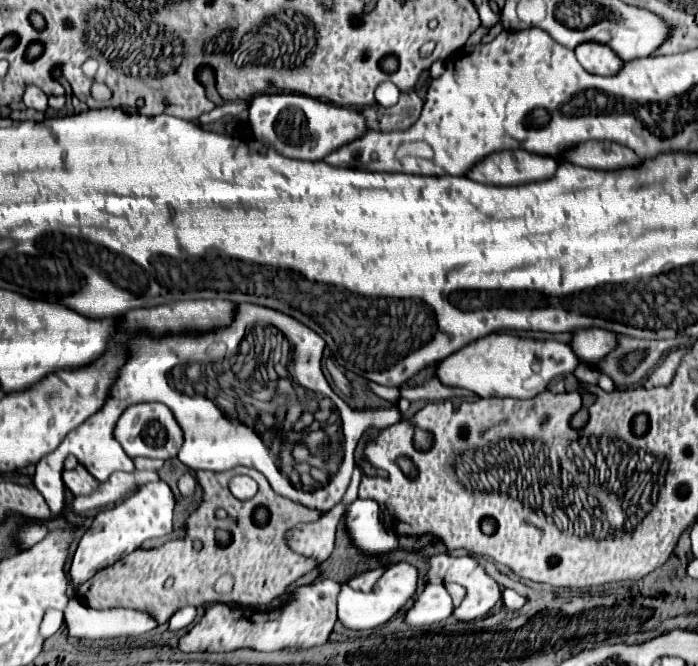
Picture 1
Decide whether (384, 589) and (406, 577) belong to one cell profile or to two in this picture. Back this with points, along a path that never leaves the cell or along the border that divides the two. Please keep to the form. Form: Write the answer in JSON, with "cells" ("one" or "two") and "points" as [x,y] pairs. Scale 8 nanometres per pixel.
{"cells":"one","points":[[394,582]]}

